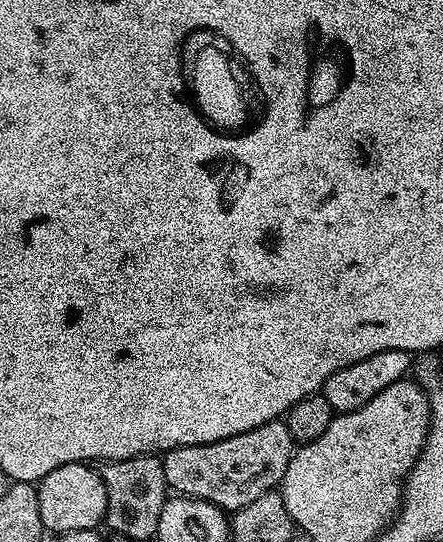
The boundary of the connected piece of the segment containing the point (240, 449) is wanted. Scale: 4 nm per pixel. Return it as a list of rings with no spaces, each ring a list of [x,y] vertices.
[[[282,419],[248,429],[220,441],[177,447],[161,456],[166,486],[187,499],[203,499],[227,513],[240,510],[281,484],[292,461],[296,444]]]

